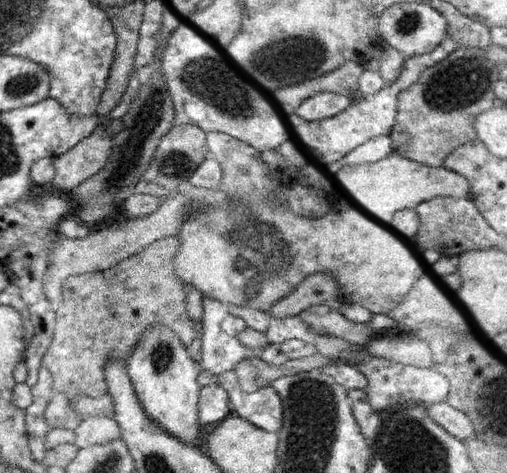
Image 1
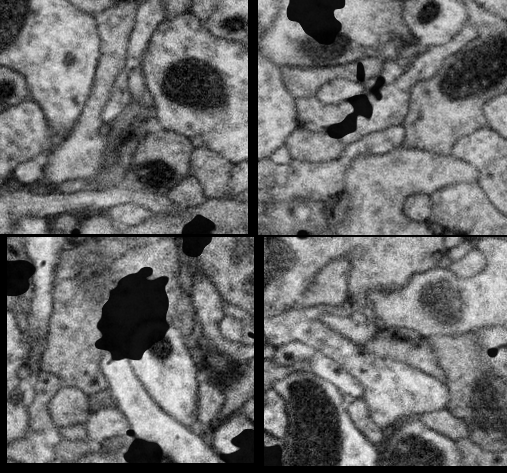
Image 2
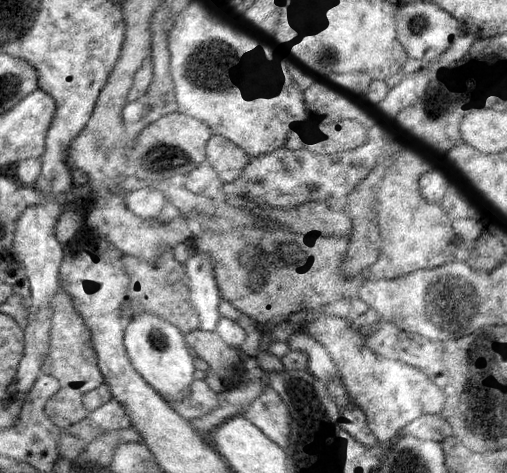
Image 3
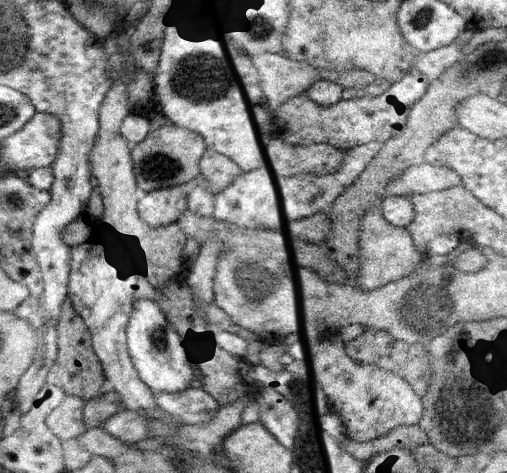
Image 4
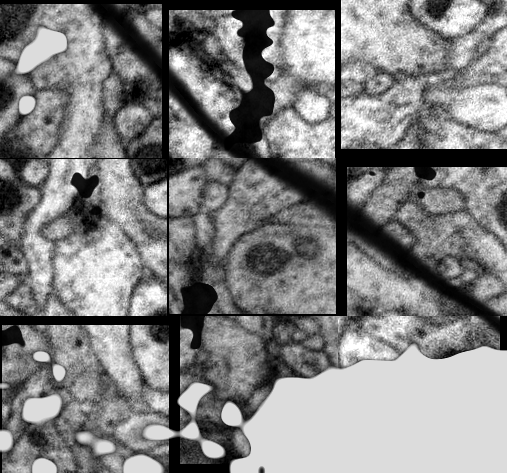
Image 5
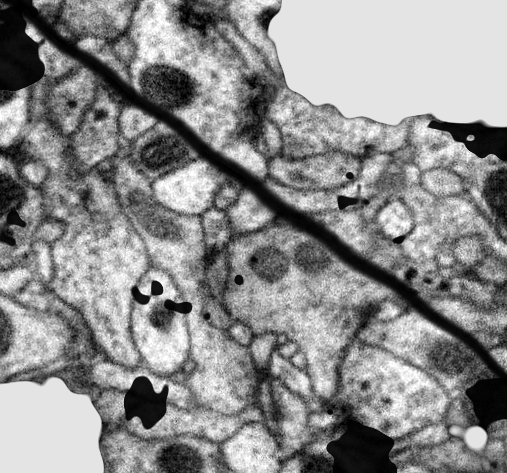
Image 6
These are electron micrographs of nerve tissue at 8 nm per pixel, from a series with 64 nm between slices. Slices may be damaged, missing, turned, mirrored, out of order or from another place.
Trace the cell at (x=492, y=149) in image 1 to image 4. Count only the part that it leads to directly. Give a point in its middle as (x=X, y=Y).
(x=484, y=116)

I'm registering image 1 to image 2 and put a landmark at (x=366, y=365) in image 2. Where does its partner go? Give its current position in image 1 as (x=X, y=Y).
(x=366, y=360)

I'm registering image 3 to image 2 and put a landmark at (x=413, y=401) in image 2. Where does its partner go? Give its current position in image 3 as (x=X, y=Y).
(x=408, y=406)

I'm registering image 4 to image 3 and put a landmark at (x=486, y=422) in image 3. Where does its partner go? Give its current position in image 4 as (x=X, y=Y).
(x=463, y=430)

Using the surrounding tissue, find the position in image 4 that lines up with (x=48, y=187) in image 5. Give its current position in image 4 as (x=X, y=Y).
(x=56, y=193)

